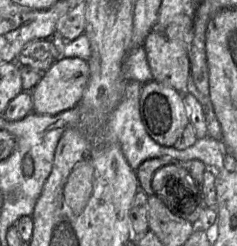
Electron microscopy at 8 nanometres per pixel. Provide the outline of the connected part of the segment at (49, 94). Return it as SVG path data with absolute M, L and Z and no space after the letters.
M62 58L42 74L30 91L33 111L55 116L76 107L89 80L89 66L81 58Z

